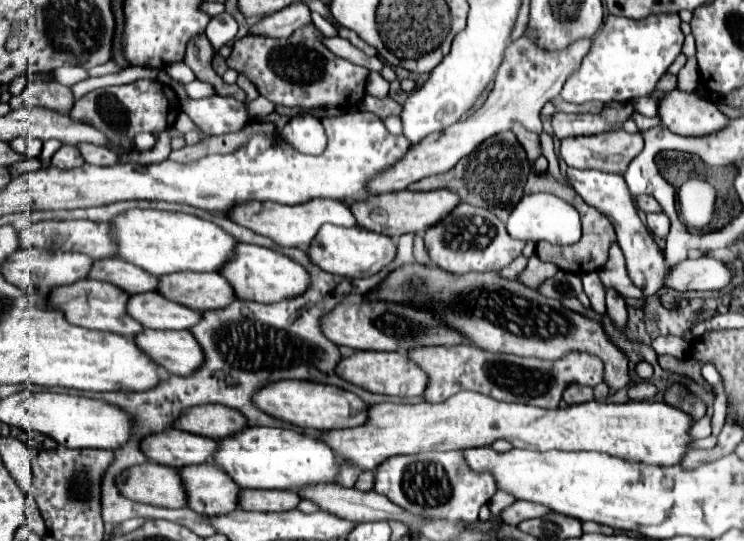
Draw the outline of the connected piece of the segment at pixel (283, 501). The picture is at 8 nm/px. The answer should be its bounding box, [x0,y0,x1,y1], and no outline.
[238,490,300,512]

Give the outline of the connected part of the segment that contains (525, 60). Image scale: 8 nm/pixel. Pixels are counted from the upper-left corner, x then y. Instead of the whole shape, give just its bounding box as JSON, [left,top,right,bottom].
[370,34,592,194]

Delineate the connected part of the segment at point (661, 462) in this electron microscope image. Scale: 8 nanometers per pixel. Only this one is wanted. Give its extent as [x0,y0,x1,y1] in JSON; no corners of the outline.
[318,392,692,470]

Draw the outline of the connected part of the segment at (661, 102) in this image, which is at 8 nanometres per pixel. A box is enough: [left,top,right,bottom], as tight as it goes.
[658,88,728,136]

